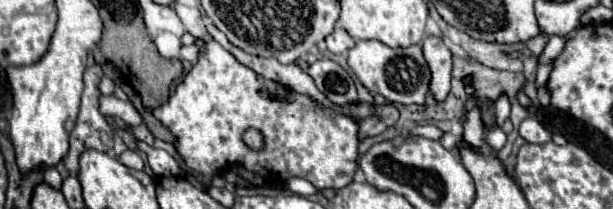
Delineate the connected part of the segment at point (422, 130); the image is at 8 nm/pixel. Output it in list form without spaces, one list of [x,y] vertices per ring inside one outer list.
[[[418,124],[410,130],[412,136],[424,136],[424,138],[430,138],[430,140],[440,140],[442,136],[442,130],[438,130],[434,124]]]

